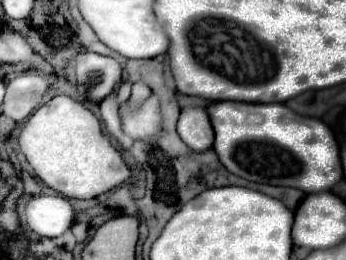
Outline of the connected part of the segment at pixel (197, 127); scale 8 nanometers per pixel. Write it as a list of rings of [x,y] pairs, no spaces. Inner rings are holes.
[[[193,106],[181,110],[181,118],[177,122],[177,134],[181,140],[197,152],[205,152],[213,146],[213,128],[205,108]]]

